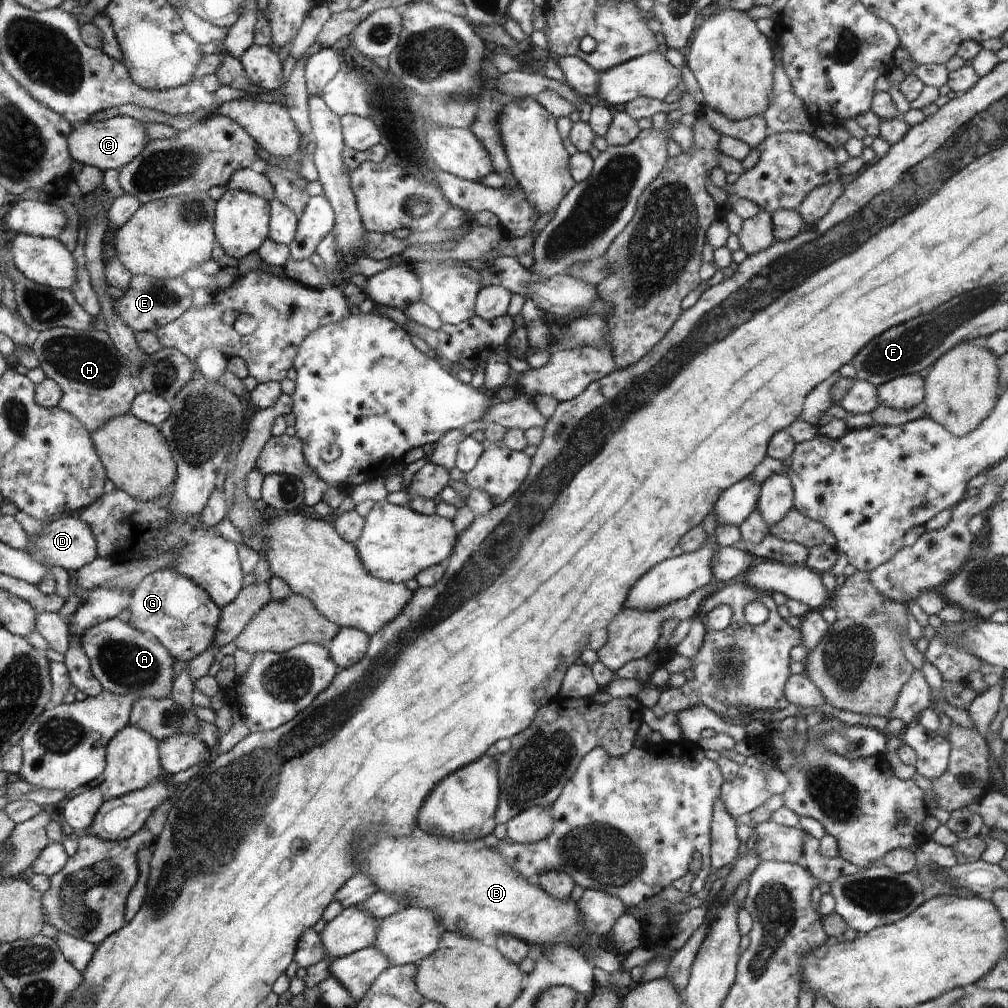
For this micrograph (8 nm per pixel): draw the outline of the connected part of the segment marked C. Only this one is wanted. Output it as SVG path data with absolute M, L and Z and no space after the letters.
M118 115L102 121L84 121L78 128L73 128L69 150L80 164L100 168L104 172L109 168L120 170L126 167L145 149L149 140L148 130L143 122L126 115Z

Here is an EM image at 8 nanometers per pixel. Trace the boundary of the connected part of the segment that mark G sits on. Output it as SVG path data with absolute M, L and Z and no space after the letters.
M160 569L148 574L131 592L130 622L156 637L176 660L191 661L214 643L220 617L221 608L202 586L176 569Z

